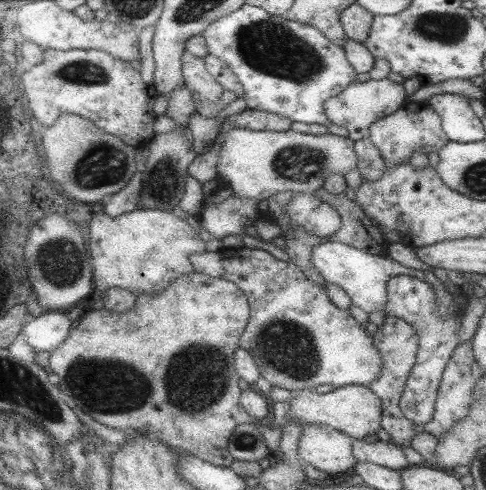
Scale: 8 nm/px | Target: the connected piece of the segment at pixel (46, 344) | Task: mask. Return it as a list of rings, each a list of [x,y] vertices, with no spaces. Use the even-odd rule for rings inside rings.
[[[50,310],[38,318],[29,317],[20,329],[24,340],[36,352],[51,352],[69,337],[77,323],[78,320],[68,318],[67,310]]]

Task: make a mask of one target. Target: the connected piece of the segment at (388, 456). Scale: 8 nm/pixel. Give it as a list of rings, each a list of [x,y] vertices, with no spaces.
[[[353,439],[353,453],[357,462],[374,463],[392,470],[401,471],[412,466],[401,447],[390,441],[367,443],[364,439]]]

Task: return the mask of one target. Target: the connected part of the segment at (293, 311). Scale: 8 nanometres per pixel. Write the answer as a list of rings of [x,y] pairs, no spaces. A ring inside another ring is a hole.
[[[220,248],[217,251],[193,254],[190,257],[194,270],[212,278],[223,278],[236,283],[244,291],[250,305],[250,322],[240,338],[240,346],[246,348],[258,363],[262,378],[271,386],[290,391],[314,389],[320,384],[332,384],[333,388],[346,385],[366,385],[374,382],[382,370],[383,360],[368,335],[365,326],[351,316],[349,310],[336,306],[322,286],[310,280],[304,271],[292,261],[273,256],[263,249]]]

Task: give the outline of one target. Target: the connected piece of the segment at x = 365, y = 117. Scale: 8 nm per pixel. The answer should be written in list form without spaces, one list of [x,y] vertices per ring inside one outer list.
[[[388,78],[371,79],[368,82],[356,81],[348,84],[348,87],[340,95],[330,98],[325,103],[325,113],[332,124],[347,128],[349,137],[357,141],[370,136],[371,124],[396,112],[399,107],[405,106],[408,101],[407,96],[402,84],[396,84]]]

